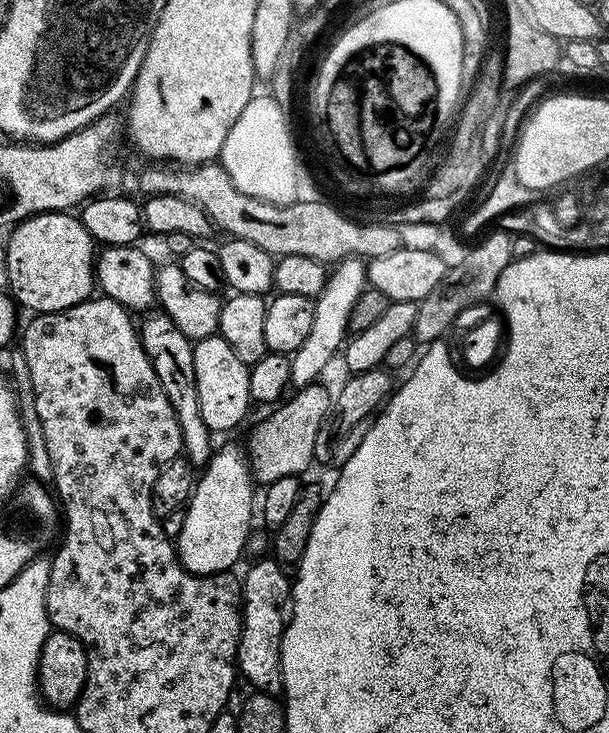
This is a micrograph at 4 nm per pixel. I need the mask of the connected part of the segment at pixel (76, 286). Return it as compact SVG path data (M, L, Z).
M64 210L39 212L36 216L21 220L11 232L12 237L8 240L7 287L21 309L29 308L32 314L57 312L78 306L93 295L97 287L98 244L79 215Z

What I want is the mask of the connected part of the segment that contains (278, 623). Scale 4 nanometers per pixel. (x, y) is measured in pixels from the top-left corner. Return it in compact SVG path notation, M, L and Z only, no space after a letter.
M256 558L256 561L245 572L242 572L242 619L244 625L240 631L240 641L236 651L236 667L239 675L243 679L245 676L253 684L251 687L255 691L265 692L267 696L279 697L284 690L282 666L280 665L280 647L282 646L286 617L290 612L293 581L290 579L289 573L281 568L275 559L260 559L264 558Z

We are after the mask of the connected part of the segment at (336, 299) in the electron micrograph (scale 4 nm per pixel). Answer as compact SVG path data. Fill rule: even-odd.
M363 259L341 260L331 269L328 285L314 300L314 326L310 330L310 338L306 338L306 342L302 342L300 349L291 357L293 385L313 383L319 377L322 366L341 351L350 332L348 329L350 312L354 308L355 300L365 288L366 264Z

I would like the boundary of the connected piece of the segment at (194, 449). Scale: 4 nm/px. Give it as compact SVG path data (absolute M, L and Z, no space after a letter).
M152 310L145 316L148 317L138 324L142 350L146 350L150 366L154 366L154 374L158 374L162 390L170 406L174 406L174 414L178 418L178 426L182 432L183 455L189 464L203 466L213 454L214 434L206 426L206 422L202 422L202 406L198 406L198 378L194 374L193 341L188 340L186 334L182 334L182 330L174 326L174 322L170 322L164 311Z

